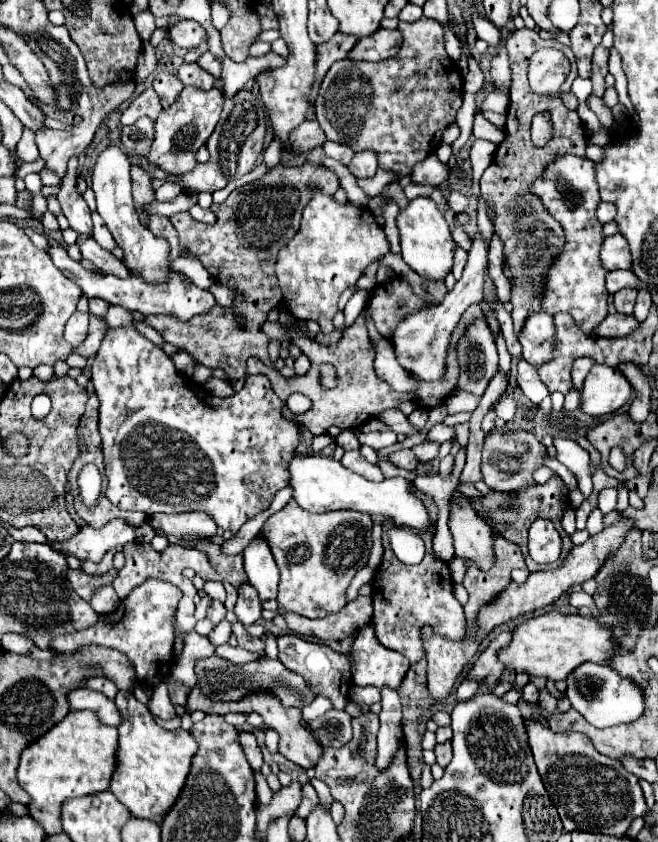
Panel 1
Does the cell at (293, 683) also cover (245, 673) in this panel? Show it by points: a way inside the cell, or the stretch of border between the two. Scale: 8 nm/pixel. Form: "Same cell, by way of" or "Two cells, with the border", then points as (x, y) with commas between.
Same cell, by way of (270, 679)

